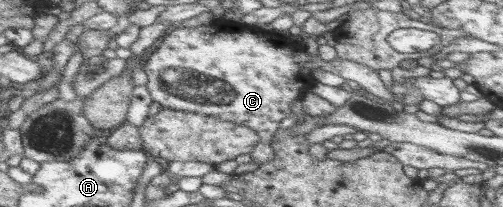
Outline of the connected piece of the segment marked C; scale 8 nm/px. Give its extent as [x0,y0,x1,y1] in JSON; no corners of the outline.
[141,25,395,165]

